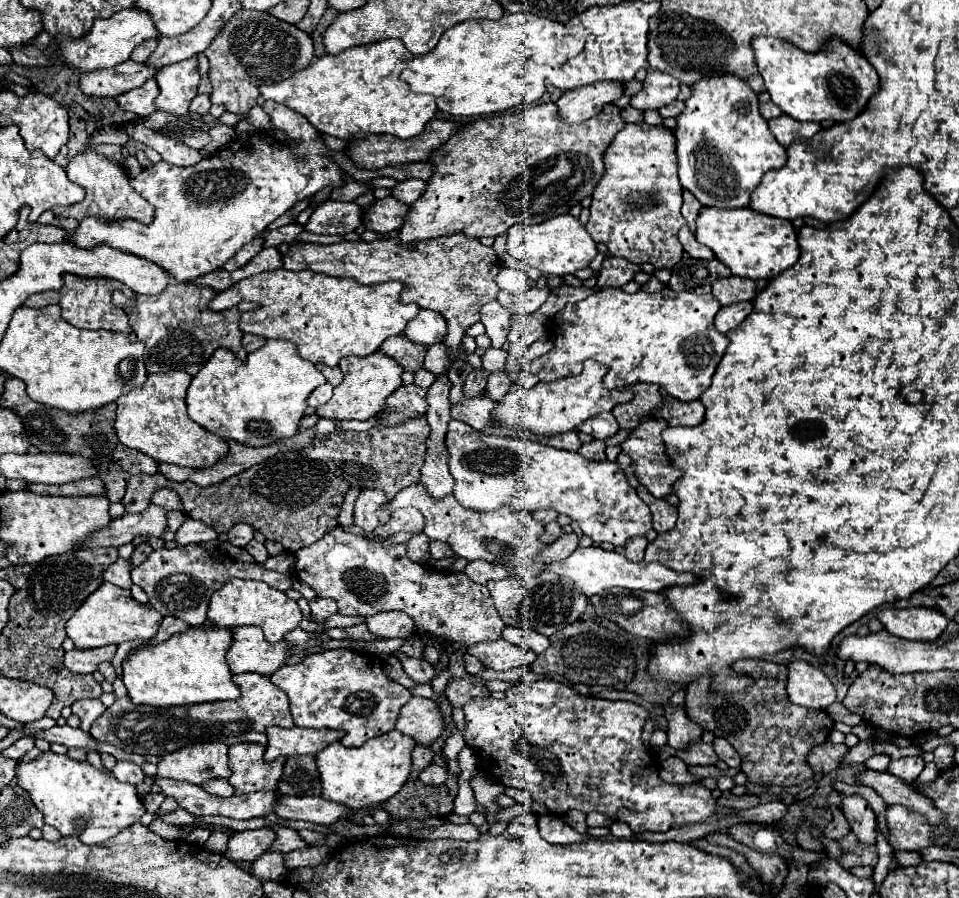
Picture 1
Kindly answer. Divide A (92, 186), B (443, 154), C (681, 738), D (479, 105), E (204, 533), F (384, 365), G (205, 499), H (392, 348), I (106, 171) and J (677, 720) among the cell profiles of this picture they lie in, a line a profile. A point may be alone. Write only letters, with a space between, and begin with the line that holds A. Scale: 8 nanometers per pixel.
A I
B
C J
D
E
F
G
H

